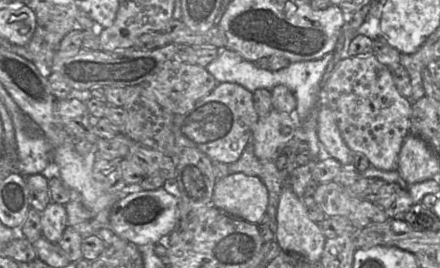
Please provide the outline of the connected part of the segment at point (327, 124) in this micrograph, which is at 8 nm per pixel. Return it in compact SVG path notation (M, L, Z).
M317 106L317 136L323 150L341 166L351 164L352 151L342 139L335 117L326 106Z

